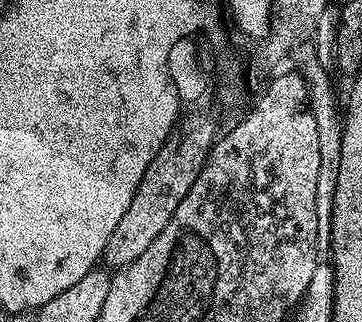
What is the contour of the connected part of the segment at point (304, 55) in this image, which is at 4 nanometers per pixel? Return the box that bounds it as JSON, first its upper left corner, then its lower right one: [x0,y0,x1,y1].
[292,42,344,251]

